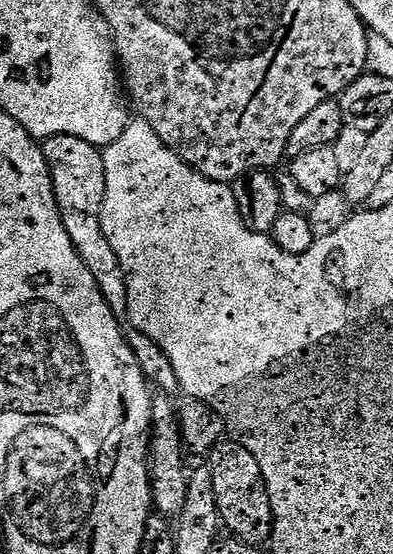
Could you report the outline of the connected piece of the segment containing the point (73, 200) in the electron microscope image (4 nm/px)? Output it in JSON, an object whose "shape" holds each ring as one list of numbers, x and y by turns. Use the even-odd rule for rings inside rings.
{"shape":[[53,136,46,138,41,145,47,166,50,169,51,182,54,187,54,197,57,199,58,213,61,215,65,231,77,247,82,262,92,272,102,297,109,304,114,317,122,327,130,350,137,356,142,373,149,381,155,379,174,380,172,360,165,355,144,332,133,327,128,319,128,285,124,269,121,267,119,256,104,237,101,227,101,211,105,199,105,167,102,150,93,144,86,143,77,136]]}

